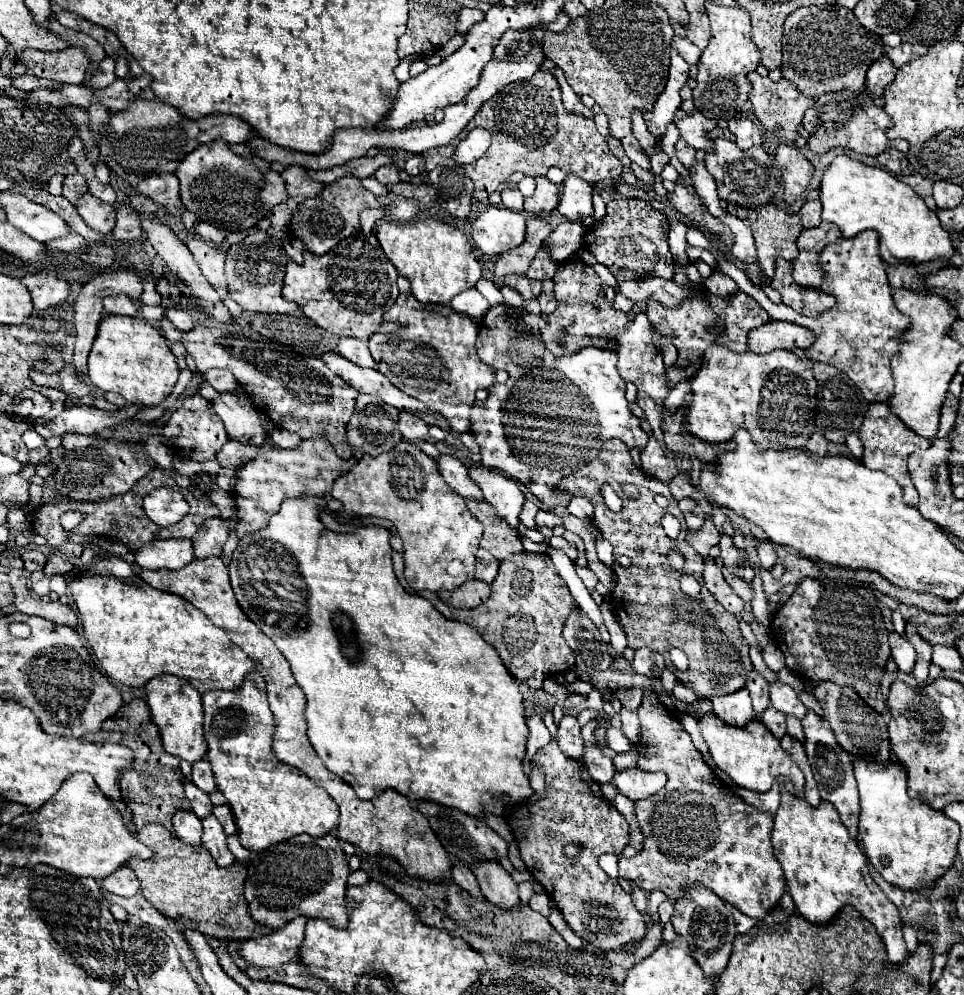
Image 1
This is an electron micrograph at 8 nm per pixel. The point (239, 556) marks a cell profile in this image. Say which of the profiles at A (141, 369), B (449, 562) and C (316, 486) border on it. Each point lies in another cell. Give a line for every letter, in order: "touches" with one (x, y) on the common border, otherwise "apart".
A: apart
B: touches (410, 590)
C: touches (279, 509)

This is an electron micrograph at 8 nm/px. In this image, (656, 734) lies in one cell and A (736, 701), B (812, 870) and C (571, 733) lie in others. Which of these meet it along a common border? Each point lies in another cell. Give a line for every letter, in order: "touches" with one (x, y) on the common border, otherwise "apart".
A: apart
B: touches (775, 855)
C: apart

